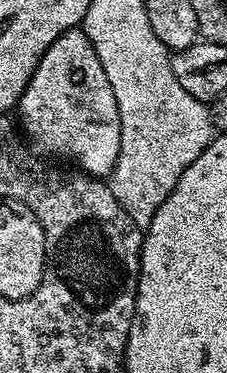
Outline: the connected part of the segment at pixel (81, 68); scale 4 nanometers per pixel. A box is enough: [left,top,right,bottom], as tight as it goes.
[18,28,121,179]

